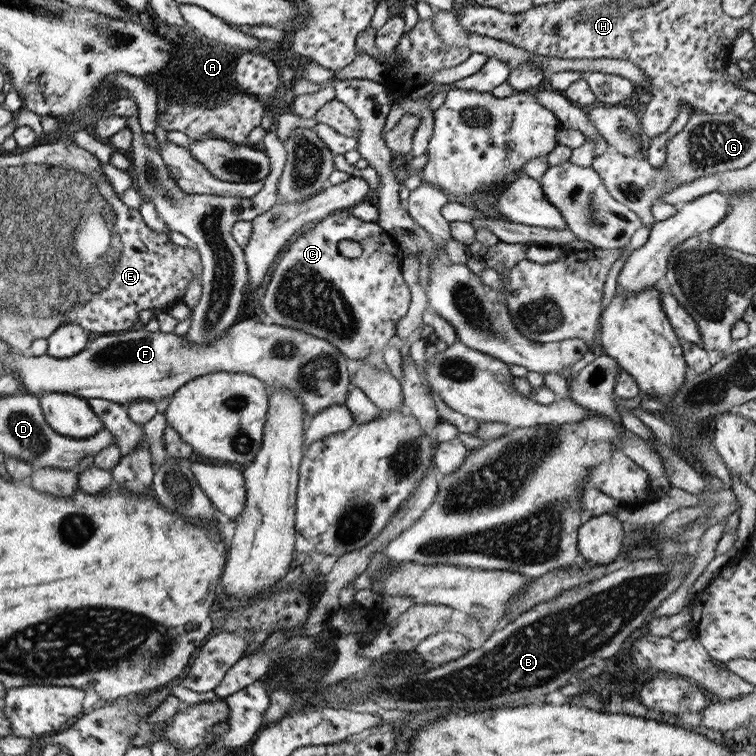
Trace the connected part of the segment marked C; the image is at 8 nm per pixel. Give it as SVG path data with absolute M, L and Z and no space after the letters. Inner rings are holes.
M347 208L332 212L322 217L320 221L314 222L310 231L296 235L287 243L286 247L287 250L283 251L283 255L279 258L276 267L273 268L273 272L271 272L271 277L269 278L269 282L267 282L267 286L265 286L265 292L263 292L263 297L261 298L261 308L263 308L262 312L266 316L266 321L278 324L279 326L301 329L307 334L327 340L329 344L332 344L339 352L342 352L343 356L351 358L351 360L361 360L368 354L371 354L371 352L385 348L395 337L397 320L407 312L408 304L410 303L410 290L402 279L400 269L403 256L394 240L376 222L359 220L352 215L351 208ZM345 239L354 240L361 245L362 253L359 258L345 258L337 252L338 242Z

